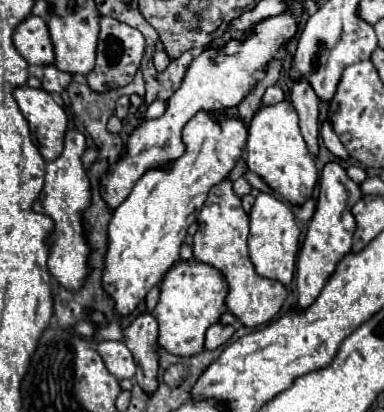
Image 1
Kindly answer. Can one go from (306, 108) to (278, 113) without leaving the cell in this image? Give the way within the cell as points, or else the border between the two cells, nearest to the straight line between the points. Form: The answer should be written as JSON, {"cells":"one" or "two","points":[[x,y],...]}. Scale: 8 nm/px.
{"cells":"two","points":[[290,101],[297,111],[300,131],[305,139],[306,147],[313,156]]}

